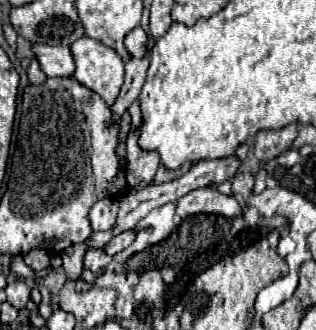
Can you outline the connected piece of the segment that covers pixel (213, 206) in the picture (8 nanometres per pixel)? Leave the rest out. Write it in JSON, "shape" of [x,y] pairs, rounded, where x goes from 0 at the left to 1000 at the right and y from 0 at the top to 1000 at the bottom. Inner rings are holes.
{"shape":[[[636,567],[611,573],[560,609],[560,652],[598,658],[623,645],[680,645],[718,664],[744,664],[769,645],[769,627],[737,591],[706,591],[687,567]]]}

